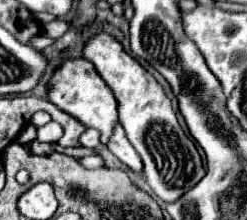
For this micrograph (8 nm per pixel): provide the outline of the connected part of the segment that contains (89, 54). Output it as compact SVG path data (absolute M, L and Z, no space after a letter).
M98 32L88 40L86 48L82 50L82 58L94 64L96 72L114 92L120 110L118 118L144 162L144 176L152 192L164 202L178 200L186 188L198 184L204 178L206 170L196 144L180 128L176 112L172 110L172 104L166 98L162 86L128 52L124 52L122 44L114 36L106 32Z

